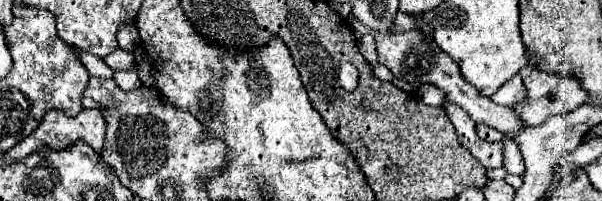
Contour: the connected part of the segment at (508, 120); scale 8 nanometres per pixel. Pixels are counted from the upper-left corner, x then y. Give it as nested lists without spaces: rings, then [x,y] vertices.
[[[432,43],[430,47],[432,47],[432,51],[436,53],[436,63],[432,65],[430,73],[424,75],[424,77],[422,77],[420,81],[416,81],[416,83],[404,83],[402,79],[394,79],[394,85],[398,85],[400,89],[412,93],[412,91],[418,89],[420,83],[434,83],[434,85],[438,85],[438,87],[446,93],[446,97],[448,97],[450,101],[454,101],[456,105],[460,105],[460,107],[470,115],[470,119],[472,119],[474,123],[484,123],[484,125],[488,125],[488,127],[494,127],[494,129],[502,131],[506,137],[516,137],[516,133],[520,133],[520,131],[524,131],[524,129],[528,127],[526,123],[520,123],[520,117],[514,113],[514,109],[496,105],[494,101],[490,101],[490,97],[480,95],[480,91],[476,91],[476,87],[472,87],[468,81],[464,81],[464,77],[462,77],[462,73],[460,73],[460,67],[450,59],[448,53],[440,51],[436,43]]]

